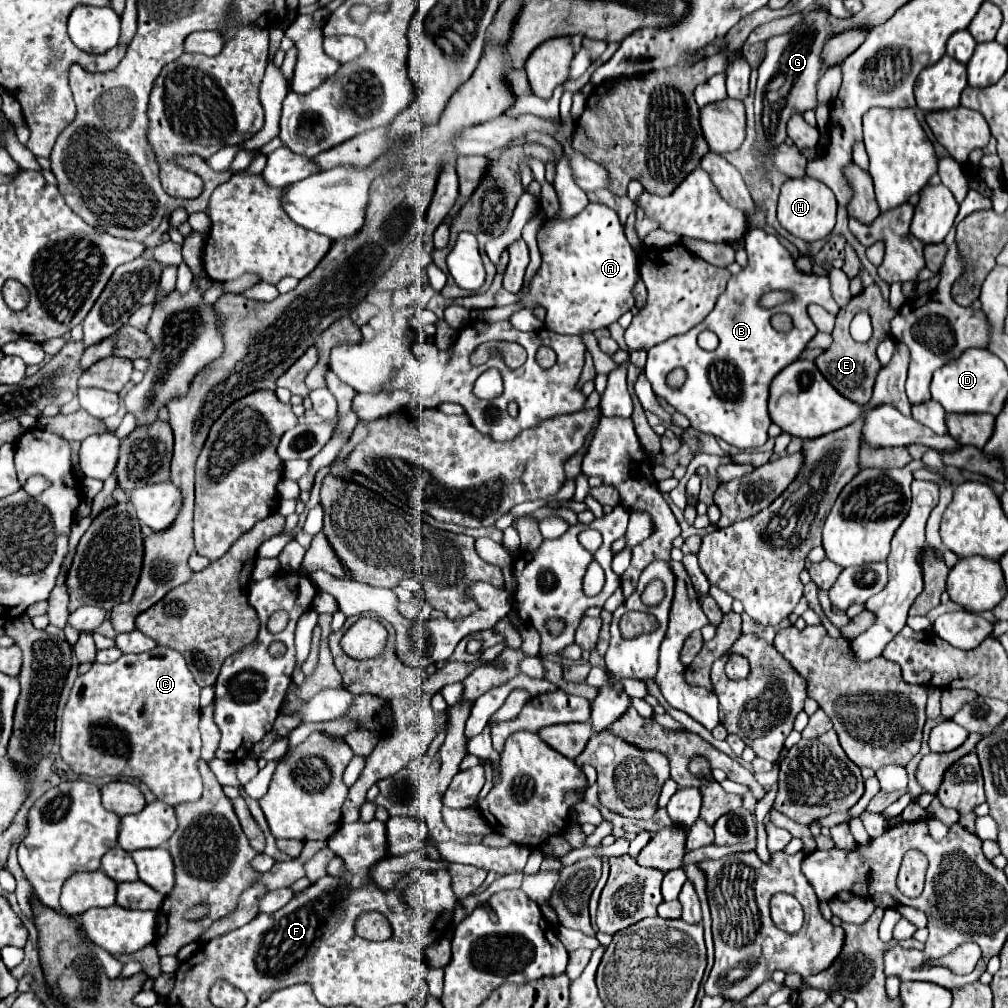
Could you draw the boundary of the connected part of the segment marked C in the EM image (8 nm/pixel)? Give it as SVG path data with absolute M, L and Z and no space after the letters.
M154 647L152 651L138 653L138 655L122 655L118 661L100 665L94 663L90 671L80 675L72 687L70 699L66 703L64 715L62 715L62 735L60 735L60 753L62 761L74 771L82 775L92 775L92 777L134 777L140 779L142 783L148 785L148 789L156 795L158 801L166 801L166 805L178 805L184 801L196 801L202 795L202 779L196 769L196 761L200 759L200 731L198 731L198 719L200 719L200 687L196 685L184 657L172 649L166 647Z

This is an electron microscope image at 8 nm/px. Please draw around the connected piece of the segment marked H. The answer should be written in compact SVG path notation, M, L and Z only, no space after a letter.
M812 177L788 179L780 189L780 199L778 199L780 225L794 237L804 239L808 243L820 241L832 233L832 229L836 225L836 209L838 209L838 203L836 203L832 189L828 189L824 183L820 183Z

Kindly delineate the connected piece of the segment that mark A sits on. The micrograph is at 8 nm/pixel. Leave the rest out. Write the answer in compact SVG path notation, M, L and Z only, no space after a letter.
M526 159L528 167L534 173L534 179L542 185L540 203L544 211L544 221L538 231L538 247L542 253L542 265L536 273L536 277L530 283L530 291L524 297L524 305L542 305L546 309L546 329L562 335L582 335L584 331L596 331L602 327L608 327L610 323L618 321L620 315L630 311L634 305L632 287L638 279L638 259L632 249L632 245L626 239L624 227L616 215L614 209L600 205L600 203L588 203L588 207L566 221L552 221L558 213L558 197L552 189L552 185L545 179L545 164L536 159Z

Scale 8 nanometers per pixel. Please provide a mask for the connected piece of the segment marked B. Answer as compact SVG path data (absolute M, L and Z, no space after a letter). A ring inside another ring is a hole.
M750 229L748 265L738 275L730 277L728 287L718 297L712 313L688 333L676 335L648 351L644 371L656 397L666 399L678 413L686 415L690 427L698 433L714 435L738 449L764 445L772 423L768 415L768 387L786 365L800 357L808 341L818 333L806 311L810 303L822 305L830 313L840 311L832 297L828 277L800 273L794 267L788 249L782 247L774 235L768 235L762 229ZM774 289L792 291L794 301L772 309L762 307L762 295ZM774 313L788 313L794 319L794 329L790 333L778 333L770 325ZM704 329L710 329L720 337L720 345L714 351L704 351L696 343L698 333ZM676 367L684 367L688 373L682 389L670 389L666 385L666 375Z

